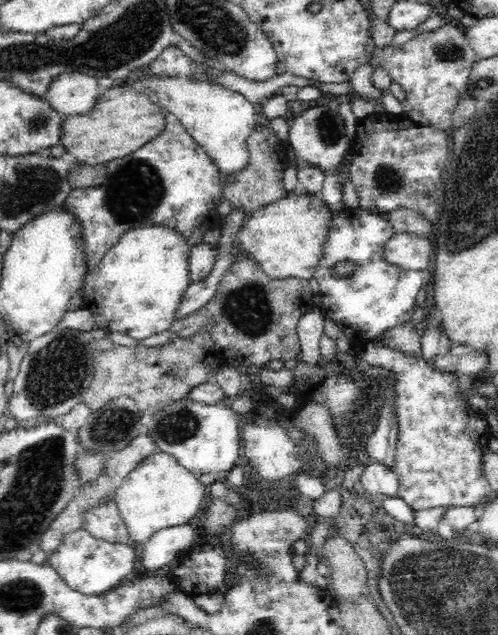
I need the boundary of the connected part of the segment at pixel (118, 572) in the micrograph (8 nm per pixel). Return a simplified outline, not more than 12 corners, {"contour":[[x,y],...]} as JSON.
{"contour":[[80,528],[46,562],[77,592],[102,595],[134,569],[131,544]]}

